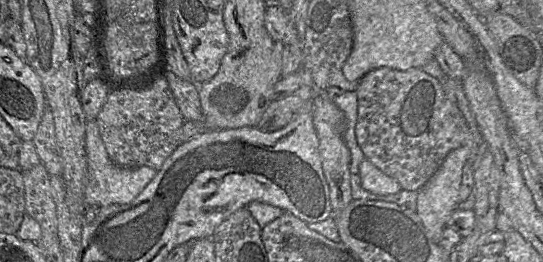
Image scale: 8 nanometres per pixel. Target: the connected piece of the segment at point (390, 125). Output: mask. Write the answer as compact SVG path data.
M383 67L372 70L361 78L355 92L357 94L358 104L357 122L355 125L355 136L357 144L363 152L366 160L371 162L387 176L395 179L404 190L419 191L435 174L447 154L452 150L466 144L466 139L468 138L467 128L458 112L454 109L451 102L446 98L442 84L439 80L425 73L420 68L410 68L408 70L401 71Z

